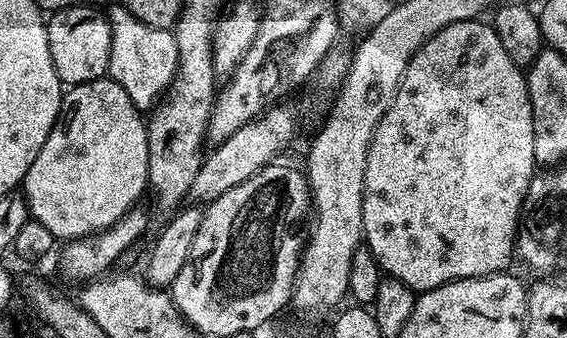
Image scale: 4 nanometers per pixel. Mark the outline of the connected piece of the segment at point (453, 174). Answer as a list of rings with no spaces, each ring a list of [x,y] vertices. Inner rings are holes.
[[[474,20],[474,21],[471,21],[471,22],[456,22],[456,23],[455,23],[455,24],[451,24],[451,25],[450,25],[450,26],[448,26],[448,27],[447,27],[447,28],[443,28],[443,29],[442,29],[442,30],[441,30],[441,31],[439,31],[439,33],[437,33],[437,34],[436,34],[436,35],[435,35],[435,36],[431,36],[431,37],[430,37],[430,38],[429,38],[429,39],[428,39],[428,40],[427,40],[427,41],[426,41],[426,42],[425,42],[425,43],[423,43],[423,45],[421,45],[421,49],[419,49],[419,50],[417,50],[417,51],[416,51],[416,52],[415,52],[415,56],[414,56],[414,57],[413,57],[413,58],[412,58],[412,60],[411,60],[411,61],[409,61],[409,63],[408,63],[408,64],[407,64],[407,68],[406,68],[406,69],[405,69],[405,71],[404,71],[404,72],[403,72],[403,80],[402,80],[402,81],[401,81],[401,83],[400,83],[400,84],[399,84],[399,88],[398,88],[398,89],[397,89],[397,91],[396,91],[396,92],[395,92],[395,100],[391,100],[391,108],[387,108],[387,112],[386,112],[386,113],[385,113],[385,115],[384,115],[384,116],[383,116],[383,120],[382,120],[382,121],[381,121],[381,124],[380,124],[380,126],[379,126],[379,128],[378,128],[378,129],[377,129],[377,132],[376,132],[376,134],[375,134],[375,136],[374,136],[374,137],[373,137],[373,140],[372,140],[372,142],[371,142],[371,148],[370,148],[370,149],[369,149],[369,156],[368,156],[368,158],[367,158],[367,172],[366,172],[366,173],[365,173],[365,195],[364,195],[364,196],[363,196],[363,240],[364,240],[364,243],[365,243],[365,244],[366,244],[366,245],[367,245],[367,249],[368,249],[368,250],[369,250],[369,251],[371,251],[371,253],[373,253],[373,259],[374,259],[374,260],[376,260],[376,262],[377,262],[377,266],[378,266],[378,268],[379,268],[379,269],[381,269],[381,272],[382,272],[382,275],[385,275],[385,276],[388,276],[388,277],[391,277],[391,278],[394,278],[394,279],[395,279],[395,280],[399,280],[399,281],[400,281],[400,282],[402,282],[402,283],[403,283],[403,284],[407,284],[407,285],[408,285],[408,286],[410,286],[410,288],[412,288],[412,290],[414,290],[414,292],[424,292],[424,291],[427,291],[427,290],[434,290],[434,289],[435,289],[435,288],[439,288],[439,287],[440,287],[440,286],[442,286],[442,285],[443,285],[443,284],[447,284],[447,283],[448,283],[448,282],[453,282],[453,281],[455,281],[455,279],[456,279],[456,278],[478,278],[478,277],[479,277],[479,276],[483,276],[483,275],[484,275],[484,274],[496,274],[496,273],[498,273],[498,272],[501,272],[501,271],[504,271],[504,270],[505,270],[505,269],[506,269],[506,267],[508,267],[508,266],[505,266],[505,265],[507,265],[507,264],[508,264],[508,262],[509,262],[509,257],[511,257],[511,258],[513,258],[513,257],[514,257],[514,254],[515,254],[515,239],[516,239],[516,237],[517,237],[517,233],[518,233],[518,231],[519,231],[519,217],[520,217],[520,216],[521,216],[521,215],[522,215],[522,213],[521,213],[521,206],[522,206],[522,202],[523,202],[523,201],[524,201],[524,199],[525,199],[525,198],[526,198],[526,194],[527,194],[527,193],[528,193],[528,191],[529,191],[529,190],[530,190],[530,189],[531,189],[531,183],[532,183],[532,182],[533,182],[533,181],[534,181],[534,178],[533,178],[533,174],[532,174],[532,172],[531,172],[531,171],[529,171],[529,170],[525,170],[525,169],[527,169],[527,168],[528,168],[528,166],[531,166],[531,162],[530,162],[530,160],[532,160],[532,159],[533,159],[533,157],[534,157],[534,156],[535,156],[535,148],[534,148],[534,147],[533,147],[533,113],[532,113],[532,112],[531,112],[531,100],[530,100],[530,99],[529,99],[529,89],[528,89],[528,88],[527,88],[527,84],[526,84],[526,83],[525,83],[525,79],[526,79],[526,77],[527,77],[527,74],[526,74],[526,71],[525,71],[525,70],[524,70],[524,69],[522,69],[522,67],[520,67],[520,66],[517,66],[517,65],[516,65],[516,64],[515,64],[515,60],[511,60],[511,56],[507,56],[507,48],[503,48],[503,43],[501,43],[501,42],[500,42],[500,41],[499,41],[499,36],[498,36],[498,35],[497,35],[497,34],[496,34],[496,33],[495,33],[495,32],[494,32],[494,30],[493,30],[493,27],[492,27],[492,25],[490,25],[490,23],[489,23],[489,22],[488,22],[488,21],[485,21],[485,22],[481,22],[481,21],[482,21],[482,20]],[[497,150],[498,150],[498,152],[499,152],[499,153],[501,153],[501,154],[506,154],[506,156],[507,156],[507,157],[509,157],[509,158],[521,158],[521,159],[519,159],[519,160],[518,160],[518,162],[517,162],[517,166],[518,166],[518,168],[519,168],[519,169],[521,169],[521,170],[525,170],[525,171],[521,171],[521,170],[513,170],[513,171],[511,171],[511,172],[510,172],[510,174],[492,174],[492,170],[493,170],[493,169],[495,169],[495,168],[496,168],[496,166],[497,166]]]

